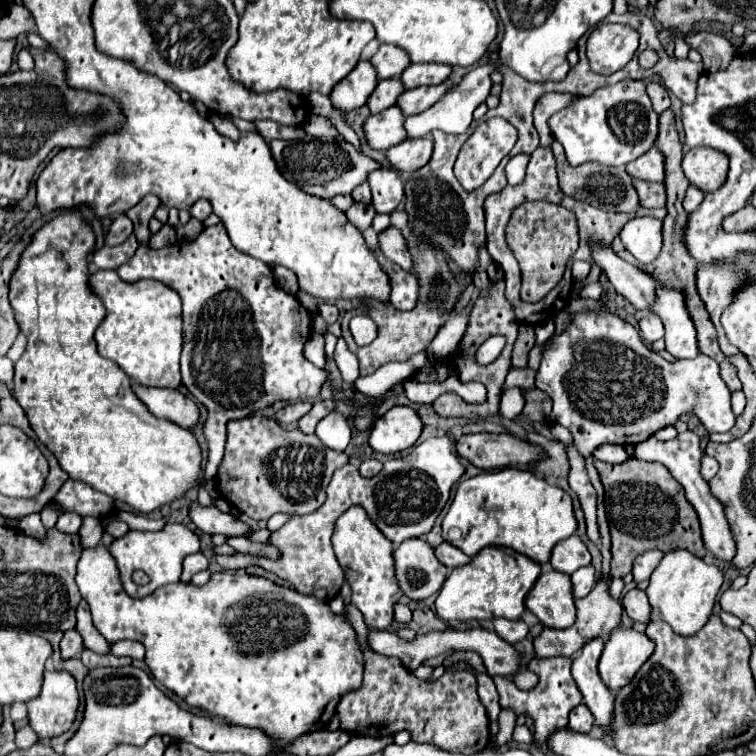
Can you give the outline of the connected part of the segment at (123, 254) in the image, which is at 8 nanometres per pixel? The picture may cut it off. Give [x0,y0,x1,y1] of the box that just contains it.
[93,234,139,270]

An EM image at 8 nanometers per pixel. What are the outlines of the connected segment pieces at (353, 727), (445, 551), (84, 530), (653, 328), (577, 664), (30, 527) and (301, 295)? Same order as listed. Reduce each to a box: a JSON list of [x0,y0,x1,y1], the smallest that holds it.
[[337,652,489,754],[435,542,469,568],[78,517,104,549],[639,312,665,344],[573,638,615,726],[19,514,47,542],[295,290,317,314]]

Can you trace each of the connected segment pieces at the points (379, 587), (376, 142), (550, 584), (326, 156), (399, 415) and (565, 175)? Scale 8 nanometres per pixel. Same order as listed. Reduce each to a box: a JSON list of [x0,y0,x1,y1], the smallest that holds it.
[[333,506,403,630],[363,106,405,150],[525,572,575,628],[271,134,381,200],[369,406,421,454],[551,140,639,212]]

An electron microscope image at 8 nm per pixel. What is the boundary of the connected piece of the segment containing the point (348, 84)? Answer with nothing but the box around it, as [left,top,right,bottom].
[329,60,377,112]

